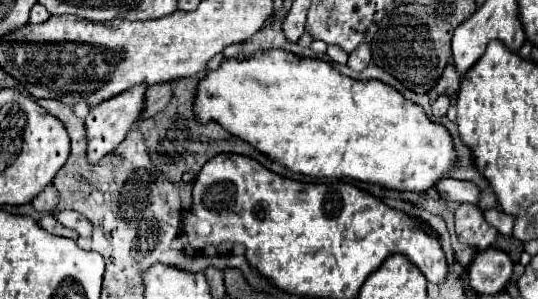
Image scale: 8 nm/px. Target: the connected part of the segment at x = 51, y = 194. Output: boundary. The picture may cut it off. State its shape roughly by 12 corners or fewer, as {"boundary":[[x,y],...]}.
{"boundary":[[48,184],[34,200],[32,206],[40,212],[54,210],[58,192]]}

